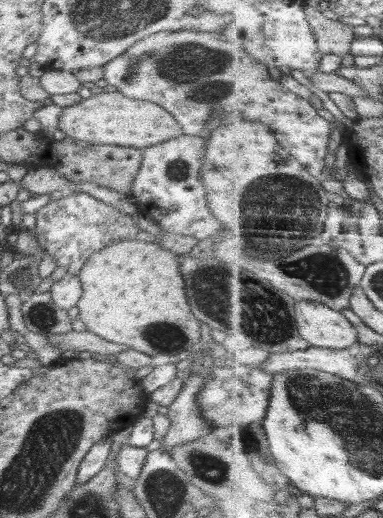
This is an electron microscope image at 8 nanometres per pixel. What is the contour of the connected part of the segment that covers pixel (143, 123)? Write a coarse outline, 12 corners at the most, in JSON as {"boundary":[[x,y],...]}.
{"boundary":[[114,89],[63,107],[59,129],[141,151],[184,134],[159,104]]}

